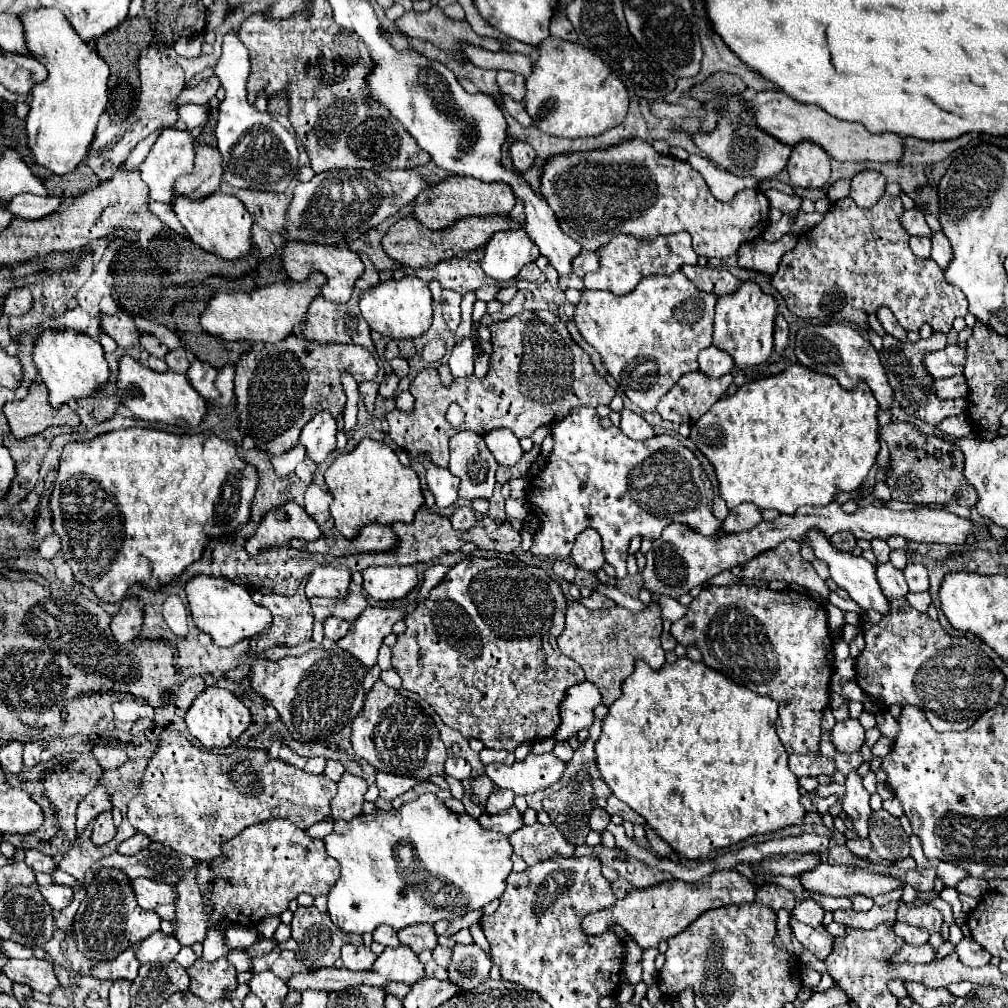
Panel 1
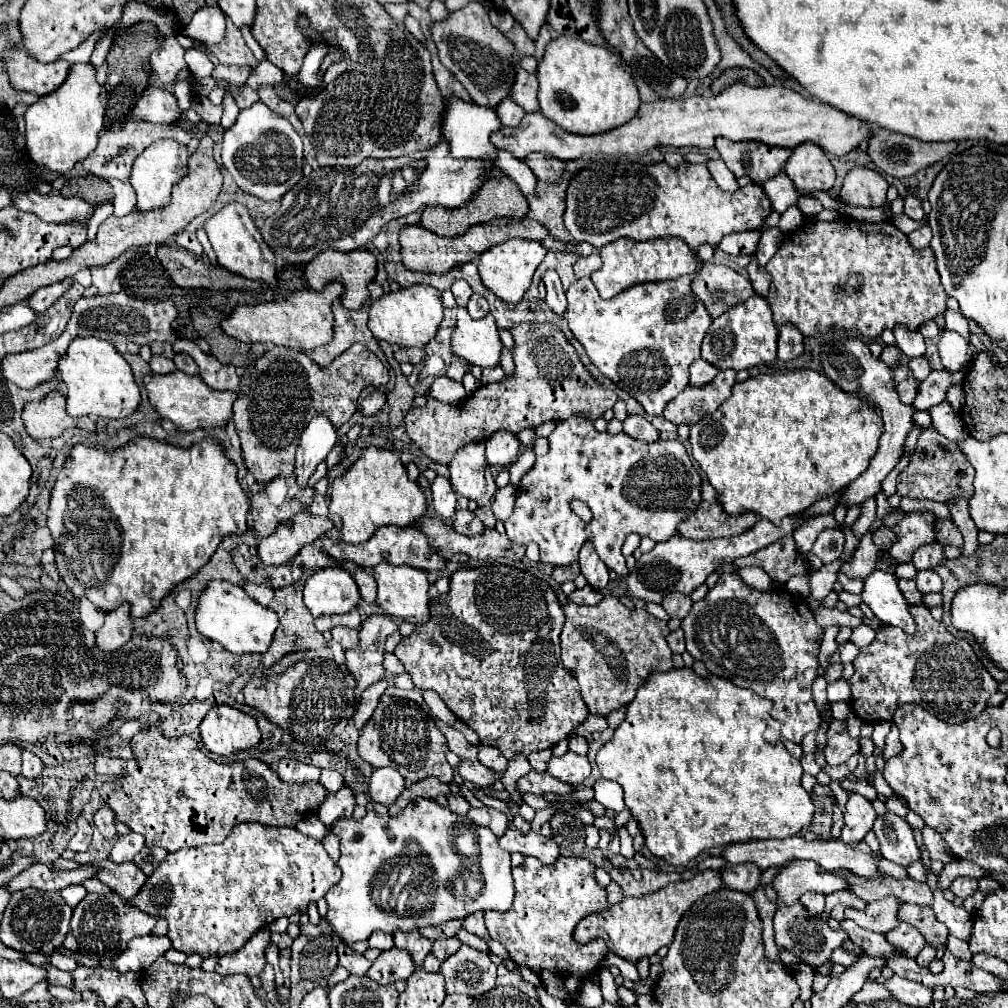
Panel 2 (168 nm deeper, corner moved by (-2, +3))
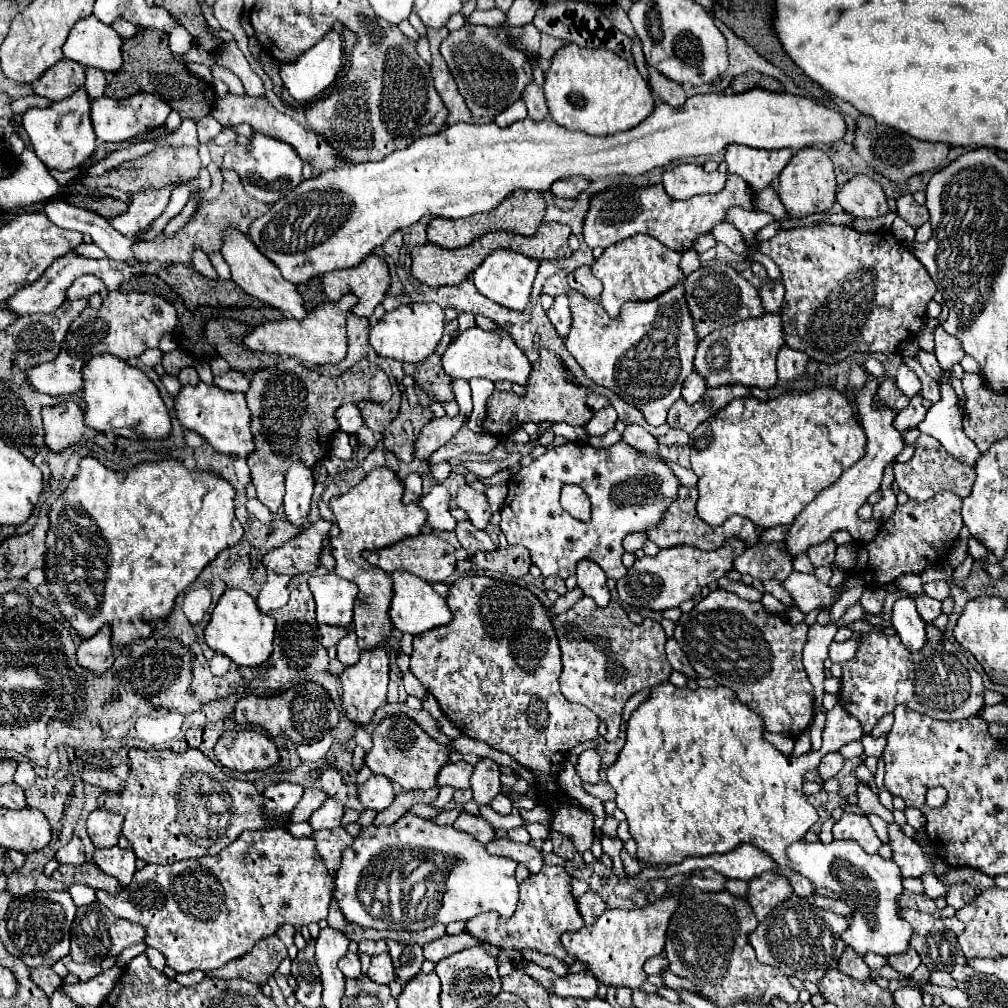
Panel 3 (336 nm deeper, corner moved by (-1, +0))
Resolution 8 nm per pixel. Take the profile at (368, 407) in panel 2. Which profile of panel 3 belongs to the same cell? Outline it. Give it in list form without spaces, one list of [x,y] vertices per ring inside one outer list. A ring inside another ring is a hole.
[[[342,404],[342,406],[336,410],[336,420],[338,420],[340,430],[344,430],[344,432],[348,432],[348,434],[354,434],[354,432],[362,426],[360,410],[358,410],[354,404]]]

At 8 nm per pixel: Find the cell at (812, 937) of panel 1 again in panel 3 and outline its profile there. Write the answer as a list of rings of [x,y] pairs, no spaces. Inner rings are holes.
[[[790,896],[780,902],[764,922],[756,926],[756,930],[748,936],[752,948],[756,950],[756,958],[762,964],[784,970],[784,974],[792,974],[800,980],[818,982],[830,968],[836,968],[844,942],[840,942],[840,934],[846,930],[846,918],[834,914],[832,910],[818,908],[812,898]]]

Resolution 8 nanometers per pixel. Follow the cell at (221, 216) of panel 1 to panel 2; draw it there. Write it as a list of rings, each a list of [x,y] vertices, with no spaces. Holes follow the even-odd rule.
[[[235,201],[227,203],[219,213],[215,213],[205,221],[203,229],[213,245],[219,265],[237,275],[245,275],[249,279],[261,279],[269,285],[275,285],[275,257],[269,251],[267,243],[263,241],[261,231],[255,227],[249,211],[241,203]]]

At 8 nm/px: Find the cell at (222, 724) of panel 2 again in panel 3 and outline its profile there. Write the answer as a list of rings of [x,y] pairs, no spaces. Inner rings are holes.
[[[254,730],[224,732],[214,746],[214,754],[222,766],[238,772],[266,770],[280,760],[276,744]]]

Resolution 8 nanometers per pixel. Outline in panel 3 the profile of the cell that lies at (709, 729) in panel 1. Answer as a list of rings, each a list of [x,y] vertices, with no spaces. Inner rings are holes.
[[[664,682],[652,688],[650,700],[640,704],[628,720],[626,744],[618,760],[606,770],[606,778],[618,794],[616,806],[626,814],[630,834],[636,840],[636,858],[640,862],[650,866],[670,866],[680,864],[688,856],[708,856],[716,852],[726,854],[740,844],[752,844],[772,856],[778,864],[776,872],[788,878],[796,896],[806,898],[814,894],[814,886],[808,878],[788,868],[786,858],[786,848],[792,842],[802,840],[810,826],[818,820],[816,808],[808,804],[806,794],[802,792],[804,774],[814,770],[826,752],[838,750],[852,740],[860,740],[864,732],[860,722],[840,704],[836,704],[832,712],[826,712],[826,728],[822,734],[824,744],[818,751],[790,758],[766,742],[762,732],[762,718],[738,702],[732,690],[724,686],[690,690]]]

